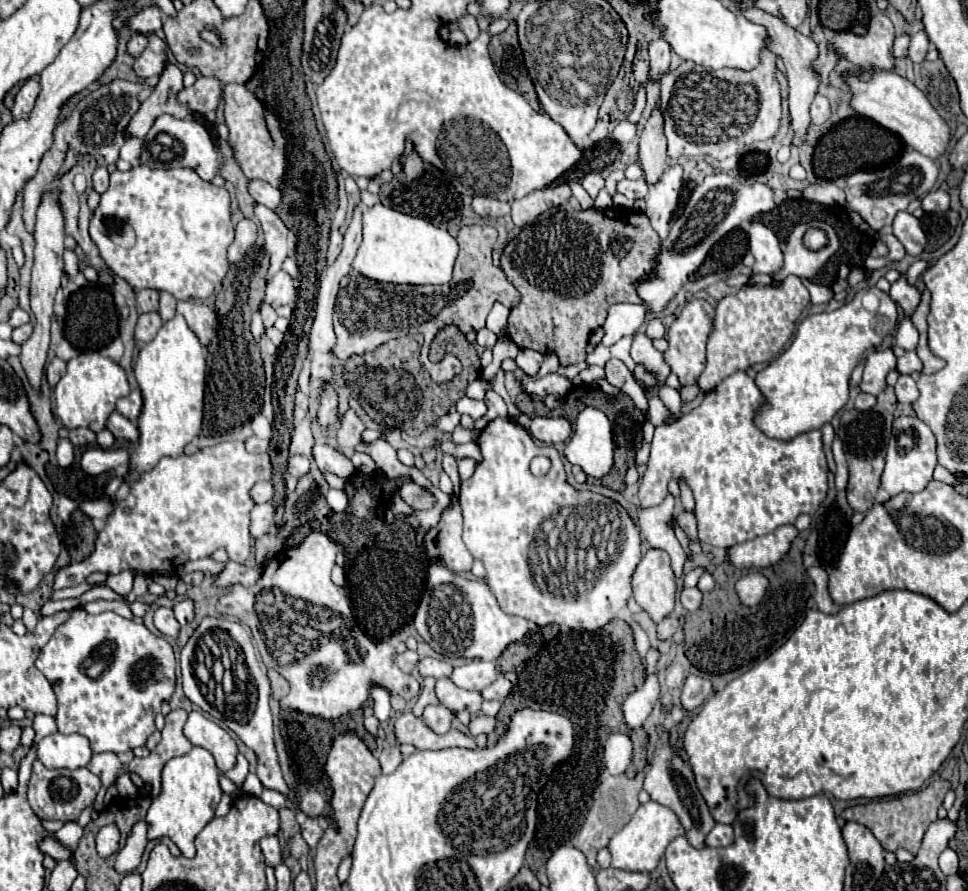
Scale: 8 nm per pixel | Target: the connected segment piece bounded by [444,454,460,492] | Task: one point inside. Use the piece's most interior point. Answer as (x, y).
(450, 467)

